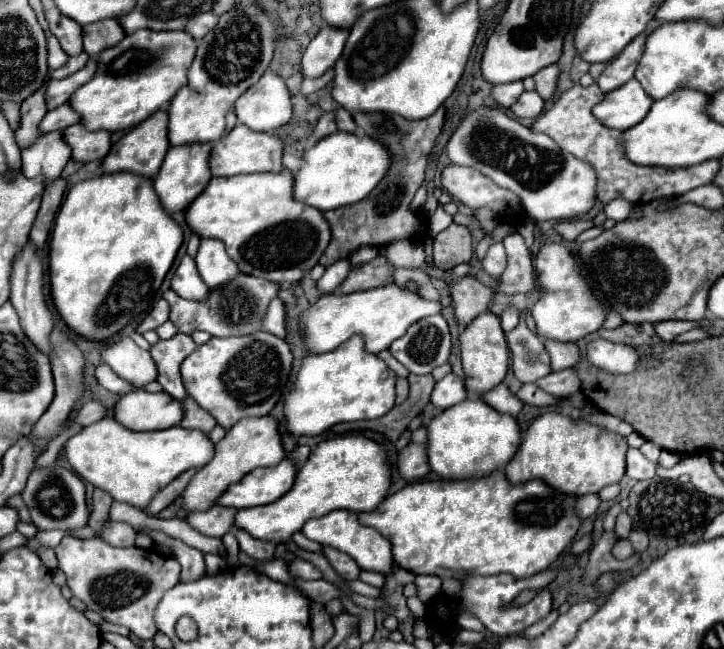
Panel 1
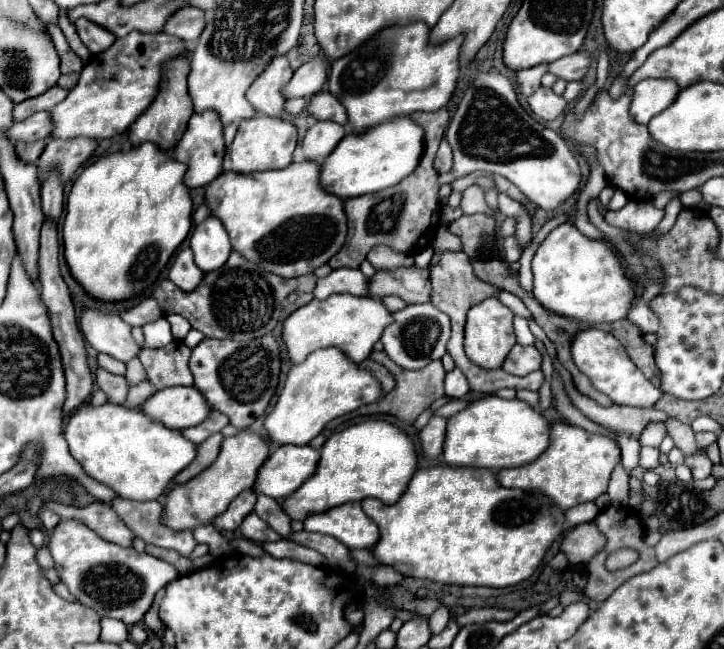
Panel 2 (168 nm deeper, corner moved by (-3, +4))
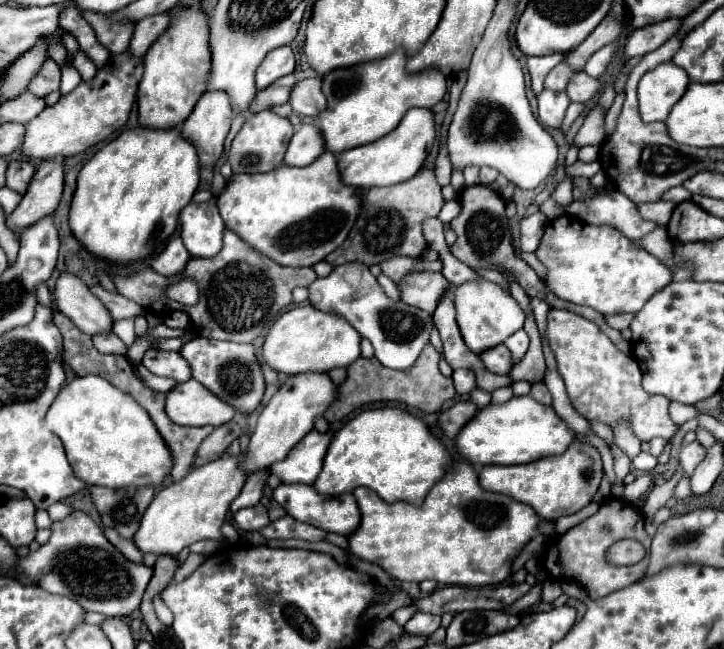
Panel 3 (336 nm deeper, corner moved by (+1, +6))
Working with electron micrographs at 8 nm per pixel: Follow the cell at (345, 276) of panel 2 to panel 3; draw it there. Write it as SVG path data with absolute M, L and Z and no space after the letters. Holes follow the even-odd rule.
M349 262L333 268L333 272L325 278L317 278L309 286L309 302L325 312L341 314L351 326L375 348L375 358L393 370L411 368L417 362L421 350L429 344L429 336L433 330L433 316L429 312L421 312L415 306L389 300L385 292L379 288L375 276L369 272L365 264Z

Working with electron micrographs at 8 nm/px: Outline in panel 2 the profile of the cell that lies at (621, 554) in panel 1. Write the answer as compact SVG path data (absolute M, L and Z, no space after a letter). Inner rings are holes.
M593 522L579 524L563 534L559 550L567 556L567 560L575 566L585 566L593 552L601 550L605 544L605 538L599 534L599 530L593 526Z

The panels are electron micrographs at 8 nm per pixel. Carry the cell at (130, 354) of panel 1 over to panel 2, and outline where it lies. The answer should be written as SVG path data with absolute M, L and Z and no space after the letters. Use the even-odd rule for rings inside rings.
M83 308L79 326L85 340L97 352L111 354L121 362L131 360L141 350L131 336L131 326L123 322L117 312L99 312L95 308Z

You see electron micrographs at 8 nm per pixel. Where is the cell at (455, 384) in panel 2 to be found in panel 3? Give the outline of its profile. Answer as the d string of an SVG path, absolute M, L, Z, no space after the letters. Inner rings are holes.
M453 370L453 382L457 394L469 394L477 384L475 384L475 374L471 370Z

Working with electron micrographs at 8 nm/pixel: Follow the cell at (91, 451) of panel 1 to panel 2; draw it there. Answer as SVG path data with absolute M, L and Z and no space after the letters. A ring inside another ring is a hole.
M85 402L73 414L69 414L63 436L69 444L71 456L83 466L83 470L101 484L115 490L127 500L155 500L169 482L197 456L197 446L185 442L181 432L169 430L163 424L145 418L143 412L135 412L121 404L105 402L91 406Z

